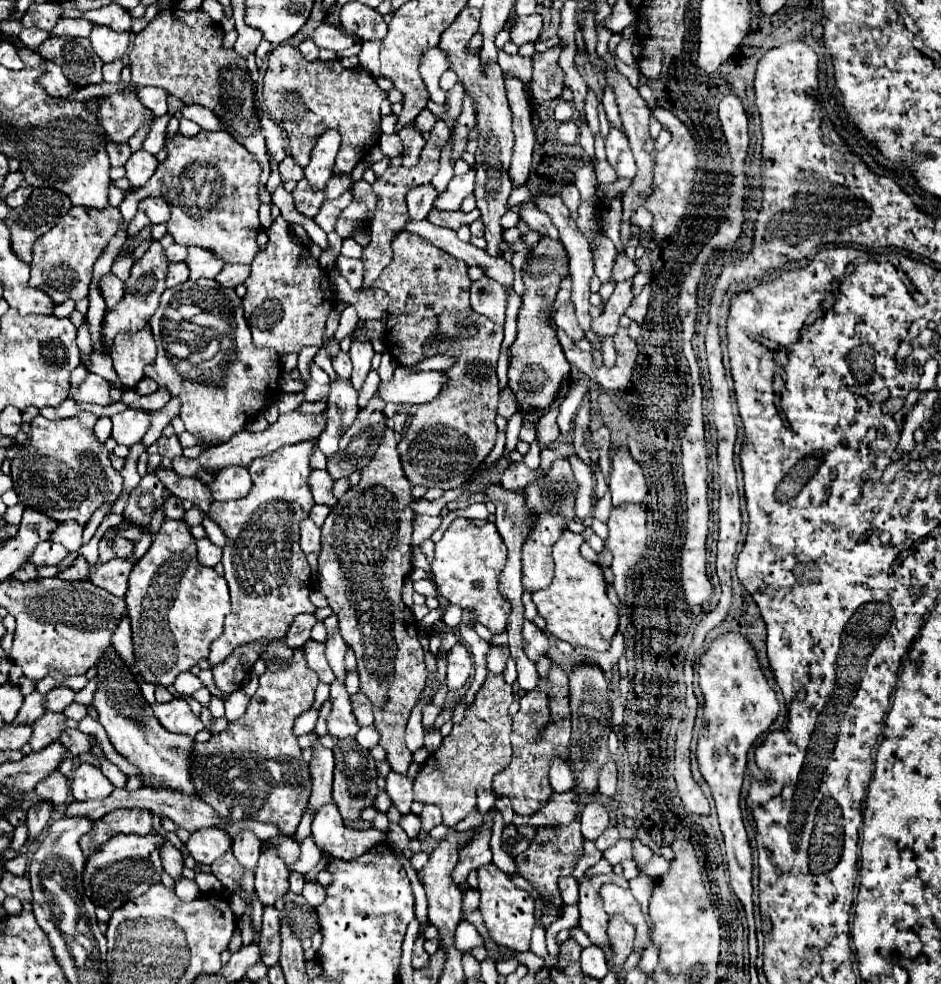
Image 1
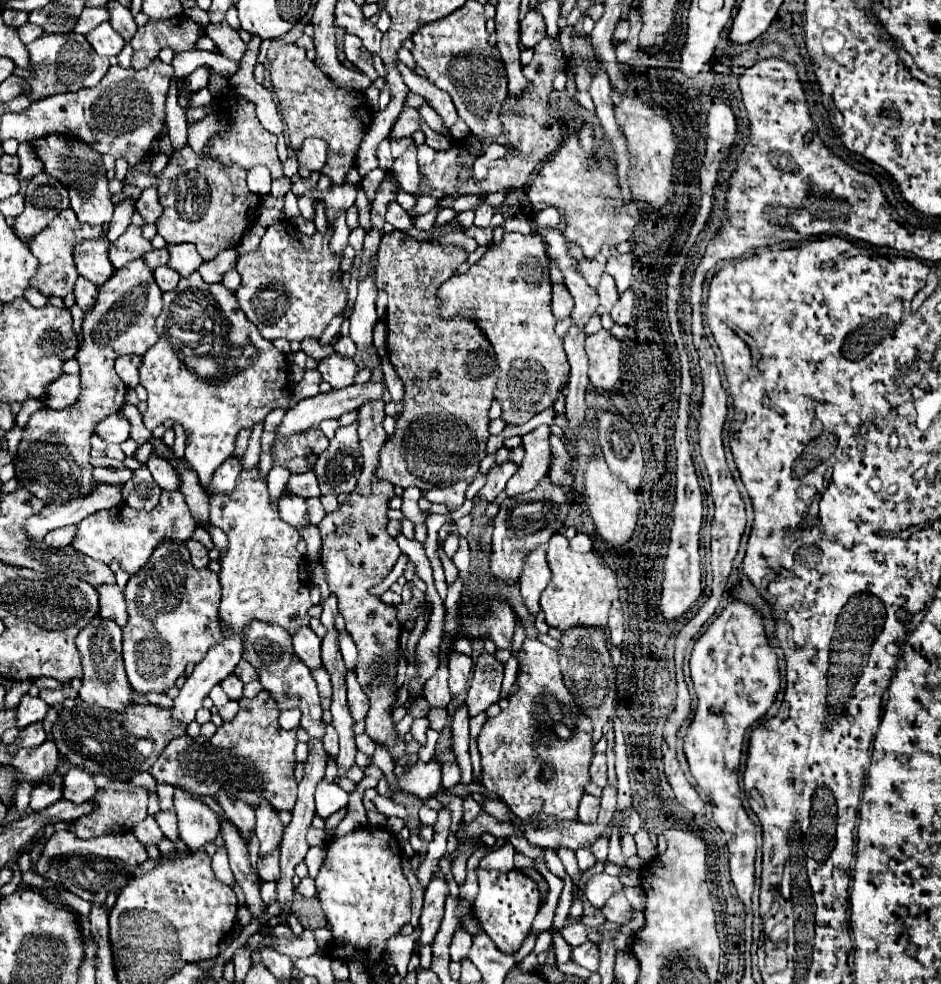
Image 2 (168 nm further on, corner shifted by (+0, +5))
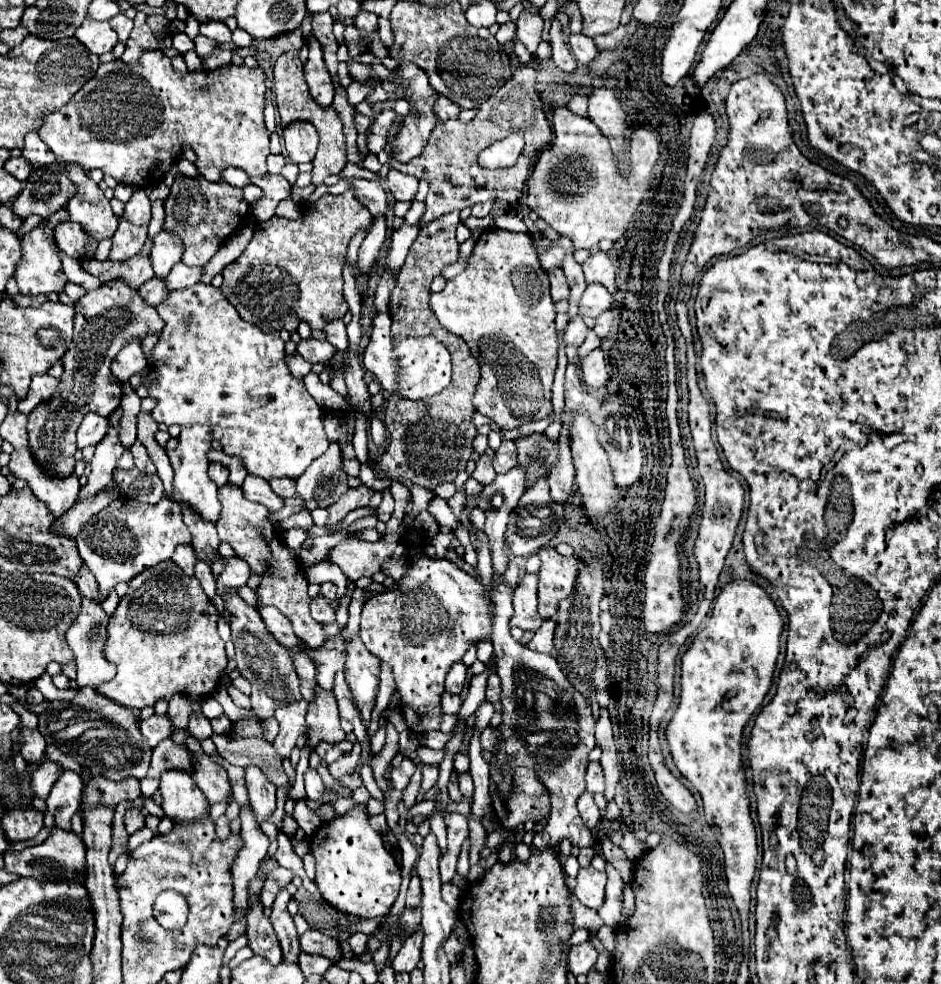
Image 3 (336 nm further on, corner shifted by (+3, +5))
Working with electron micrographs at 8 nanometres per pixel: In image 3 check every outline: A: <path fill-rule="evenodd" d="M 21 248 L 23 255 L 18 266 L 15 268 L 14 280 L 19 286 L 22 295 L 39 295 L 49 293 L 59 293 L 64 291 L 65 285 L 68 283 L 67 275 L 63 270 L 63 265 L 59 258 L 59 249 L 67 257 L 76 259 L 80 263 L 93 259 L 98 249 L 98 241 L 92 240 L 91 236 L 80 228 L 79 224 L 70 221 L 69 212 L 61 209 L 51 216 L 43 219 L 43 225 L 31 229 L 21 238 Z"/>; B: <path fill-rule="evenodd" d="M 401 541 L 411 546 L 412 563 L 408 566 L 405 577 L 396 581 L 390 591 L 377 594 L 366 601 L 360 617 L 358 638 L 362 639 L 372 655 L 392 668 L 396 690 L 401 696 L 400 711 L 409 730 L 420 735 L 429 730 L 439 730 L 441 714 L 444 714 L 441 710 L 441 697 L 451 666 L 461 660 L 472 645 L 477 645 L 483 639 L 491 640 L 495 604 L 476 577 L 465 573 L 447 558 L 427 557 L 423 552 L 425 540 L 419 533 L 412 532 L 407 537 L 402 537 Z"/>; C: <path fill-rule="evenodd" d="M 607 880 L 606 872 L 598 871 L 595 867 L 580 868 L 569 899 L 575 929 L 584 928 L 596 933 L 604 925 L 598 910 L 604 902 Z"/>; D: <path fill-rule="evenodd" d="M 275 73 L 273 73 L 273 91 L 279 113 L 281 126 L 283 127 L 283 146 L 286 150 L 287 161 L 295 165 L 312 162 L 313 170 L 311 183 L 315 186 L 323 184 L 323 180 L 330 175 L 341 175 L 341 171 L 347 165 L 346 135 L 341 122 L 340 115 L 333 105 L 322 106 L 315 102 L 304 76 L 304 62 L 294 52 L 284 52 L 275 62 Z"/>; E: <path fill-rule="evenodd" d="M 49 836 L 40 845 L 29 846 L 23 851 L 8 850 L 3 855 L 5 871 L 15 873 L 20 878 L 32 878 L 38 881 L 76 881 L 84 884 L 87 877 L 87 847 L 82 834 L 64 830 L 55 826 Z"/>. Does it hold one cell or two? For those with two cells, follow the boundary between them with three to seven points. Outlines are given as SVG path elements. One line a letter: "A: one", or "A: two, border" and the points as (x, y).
A: two, border (69, 220), (61, 221), (54, 229), (54, 240), (58, 249)
B: one
C: two, border (572, 896), (576, 897), (588, 908), (597, 910)
D: two, border (283, 128), (295, 121), (306, 120), (312, 124), (318, 136), (317, 152), (312, 162)
E: one

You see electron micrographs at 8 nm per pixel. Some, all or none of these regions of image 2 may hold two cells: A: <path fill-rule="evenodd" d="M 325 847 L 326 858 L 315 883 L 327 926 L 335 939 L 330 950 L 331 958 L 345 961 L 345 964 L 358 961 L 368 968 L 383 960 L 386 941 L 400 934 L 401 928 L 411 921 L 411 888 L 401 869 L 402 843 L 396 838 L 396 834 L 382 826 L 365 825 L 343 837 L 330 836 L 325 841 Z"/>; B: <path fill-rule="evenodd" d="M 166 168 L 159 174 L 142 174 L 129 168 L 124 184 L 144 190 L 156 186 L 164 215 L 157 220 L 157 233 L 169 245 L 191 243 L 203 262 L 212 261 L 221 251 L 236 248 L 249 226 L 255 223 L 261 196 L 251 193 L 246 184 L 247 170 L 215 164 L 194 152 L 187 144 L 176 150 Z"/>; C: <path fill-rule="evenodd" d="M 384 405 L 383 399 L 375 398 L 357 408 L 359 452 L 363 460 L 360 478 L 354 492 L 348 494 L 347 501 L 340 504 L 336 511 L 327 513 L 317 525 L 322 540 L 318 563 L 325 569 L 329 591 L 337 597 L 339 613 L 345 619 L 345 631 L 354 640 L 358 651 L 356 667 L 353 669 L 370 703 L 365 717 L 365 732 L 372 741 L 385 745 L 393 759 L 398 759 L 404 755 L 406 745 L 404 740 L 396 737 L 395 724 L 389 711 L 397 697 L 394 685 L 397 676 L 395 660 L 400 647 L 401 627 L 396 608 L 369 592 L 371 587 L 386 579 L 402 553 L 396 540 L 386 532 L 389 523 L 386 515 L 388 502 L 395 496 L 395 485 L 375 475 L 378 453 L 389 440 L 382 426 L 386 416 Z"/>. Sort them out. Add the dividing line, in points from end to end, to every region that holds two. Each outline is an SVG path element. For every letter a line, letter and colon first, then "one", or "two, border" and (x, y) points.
A: one
B: one
C: one

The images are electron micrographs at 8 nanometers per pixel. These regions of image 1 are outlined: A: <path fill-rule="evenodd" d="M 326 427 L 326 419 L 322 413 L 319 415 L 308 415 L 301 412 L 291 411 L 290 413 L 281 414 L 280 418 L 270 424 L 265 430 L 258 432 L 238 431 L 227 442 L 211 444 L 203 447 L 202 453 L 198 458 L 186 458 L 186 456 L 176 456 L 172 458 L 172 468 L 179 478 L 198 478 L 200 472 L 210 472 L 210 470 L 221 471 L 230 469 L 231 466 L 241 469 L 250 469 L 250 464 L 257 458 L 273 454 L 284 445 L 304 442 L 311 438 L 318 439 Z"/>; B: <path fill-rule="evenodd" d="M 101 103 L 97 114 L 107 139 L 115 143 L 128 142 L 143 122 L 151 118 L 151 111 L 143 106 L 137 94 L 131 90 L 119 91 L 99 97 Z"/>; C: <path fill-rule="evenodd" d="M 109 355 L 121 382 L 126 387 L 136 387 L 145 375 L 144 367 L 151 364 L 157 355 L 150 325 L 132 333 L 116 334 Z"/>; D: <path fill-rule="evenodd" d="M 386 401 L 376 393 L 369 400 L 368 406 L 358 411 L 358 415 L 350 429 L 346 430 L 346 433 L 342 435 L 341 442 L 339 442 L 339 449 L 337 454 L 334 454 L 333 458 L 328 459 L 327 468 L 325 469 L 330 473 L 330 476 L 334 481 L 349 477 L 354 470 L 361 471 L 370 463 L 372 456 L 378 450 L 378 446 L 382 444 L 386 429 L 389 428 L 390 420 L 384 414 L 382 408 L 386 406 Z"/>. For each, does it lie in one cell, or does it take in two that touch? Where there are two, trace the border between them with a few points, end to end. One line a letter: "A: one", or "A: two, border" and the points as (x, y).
A: one
B: one
C: one
D: one

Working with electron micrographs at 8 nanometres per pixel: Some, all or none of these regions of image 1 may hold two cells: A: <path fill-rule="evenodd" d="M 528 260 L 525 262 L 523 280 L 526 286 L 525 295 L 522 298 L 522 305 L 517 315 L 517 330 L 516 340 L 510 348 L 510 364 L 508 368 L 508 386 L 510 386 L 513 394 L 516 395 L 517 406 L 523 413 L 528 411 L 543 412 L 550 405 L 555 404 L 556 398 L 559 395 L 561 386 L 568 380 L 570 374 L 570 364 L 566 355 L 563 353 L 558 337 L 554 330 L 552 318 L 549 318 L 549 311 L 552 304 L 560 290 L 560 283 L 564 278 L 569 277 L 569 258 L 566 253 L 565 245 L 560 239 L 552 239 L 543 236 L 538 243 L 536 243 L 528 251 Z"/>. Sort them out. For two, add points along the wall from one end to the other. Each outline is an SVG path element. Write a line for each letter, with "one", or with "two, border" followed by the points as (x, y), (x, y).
A: one

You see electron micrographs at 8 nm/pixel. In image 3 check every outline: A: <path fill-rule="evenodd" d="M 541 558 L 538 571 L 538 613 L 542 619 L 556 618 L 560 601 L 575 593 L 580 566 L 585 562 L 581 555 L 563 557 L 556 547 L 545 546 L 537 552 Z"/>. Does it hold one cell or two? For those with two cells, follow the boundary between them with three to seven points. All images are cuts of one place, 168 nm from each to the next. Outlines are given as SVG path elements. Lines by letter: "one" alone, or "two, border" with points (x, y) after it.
A: one

